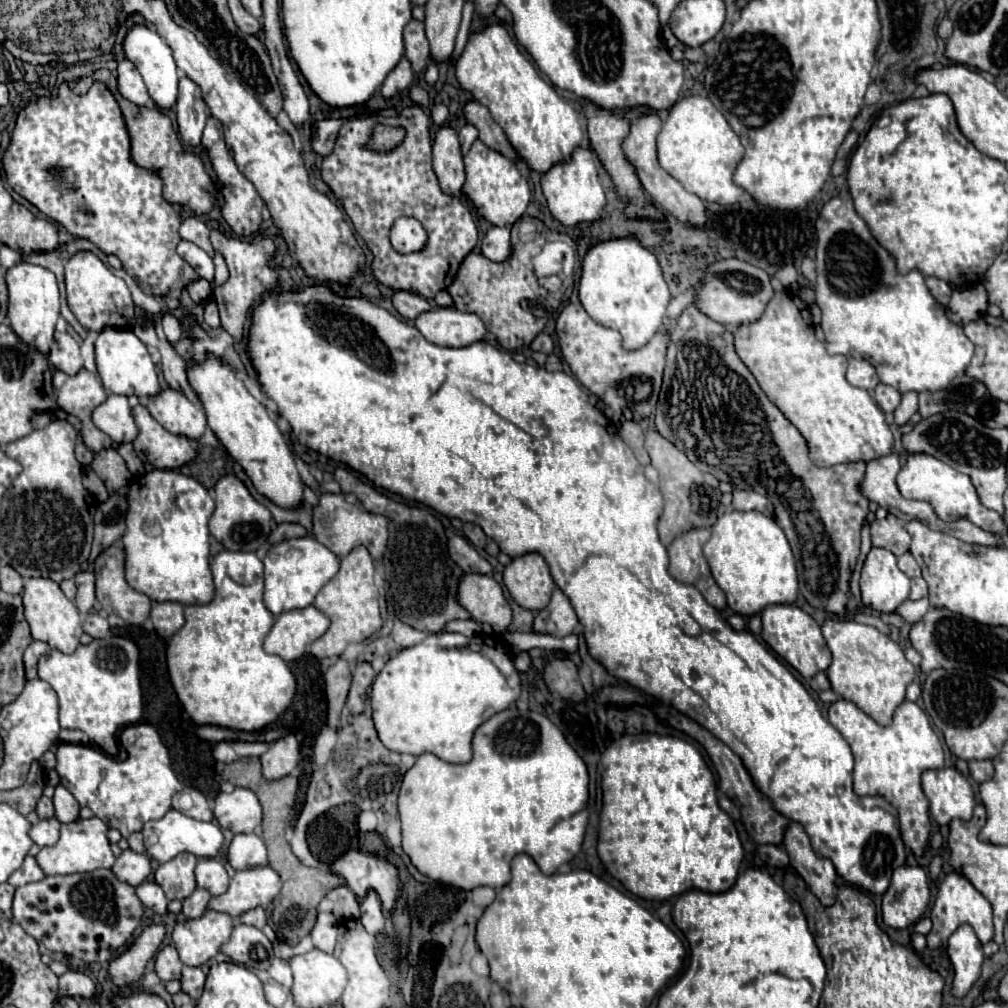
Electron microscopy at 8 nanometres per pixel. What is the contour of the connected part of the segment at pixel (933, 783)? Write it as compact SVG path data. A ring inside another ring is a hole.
M954 766L927 770L923 792L929 798L929 812L939 824L949 824L953 818L971 820L975 794L969 780Z

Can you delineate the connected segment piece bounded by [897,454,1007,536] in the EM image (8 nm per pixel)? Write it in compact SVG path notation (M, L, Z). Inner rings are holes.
M911 454L907 458L907 464L901 468L899 476L897 476L897 486L899 492L905 498L911 500L923 500L929 502L935 510L935 514L943 520L949 522L949 518L967 518L969 522L973 522L977 528L991 532L991 534L1001 534L1007 528L1003 517L996 511L992 511L982 506L971 480L967 474L957 472L955 468L943 464L941 460L927 456L927 454Z

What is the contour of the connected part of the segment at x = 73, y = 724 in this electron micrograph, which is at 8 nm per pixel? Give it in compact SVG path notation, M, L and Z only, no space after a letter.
M111 636L103 640L91 640L89 644L79 644L73 654L63 654L59 650L51 650L47 656L39 660L39 678L49 682L51 688L59 696L59 722L61 728L77 728L83 730L91 742L103 748L107 754L117 752L117 732L121 724L139 722L143 714L143 696L139 684L139 648L123 636Z

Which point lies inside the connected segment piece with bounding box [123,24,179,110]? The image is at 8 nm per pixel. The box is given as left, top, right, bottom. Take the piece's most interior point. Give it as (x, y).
(144, 47)

